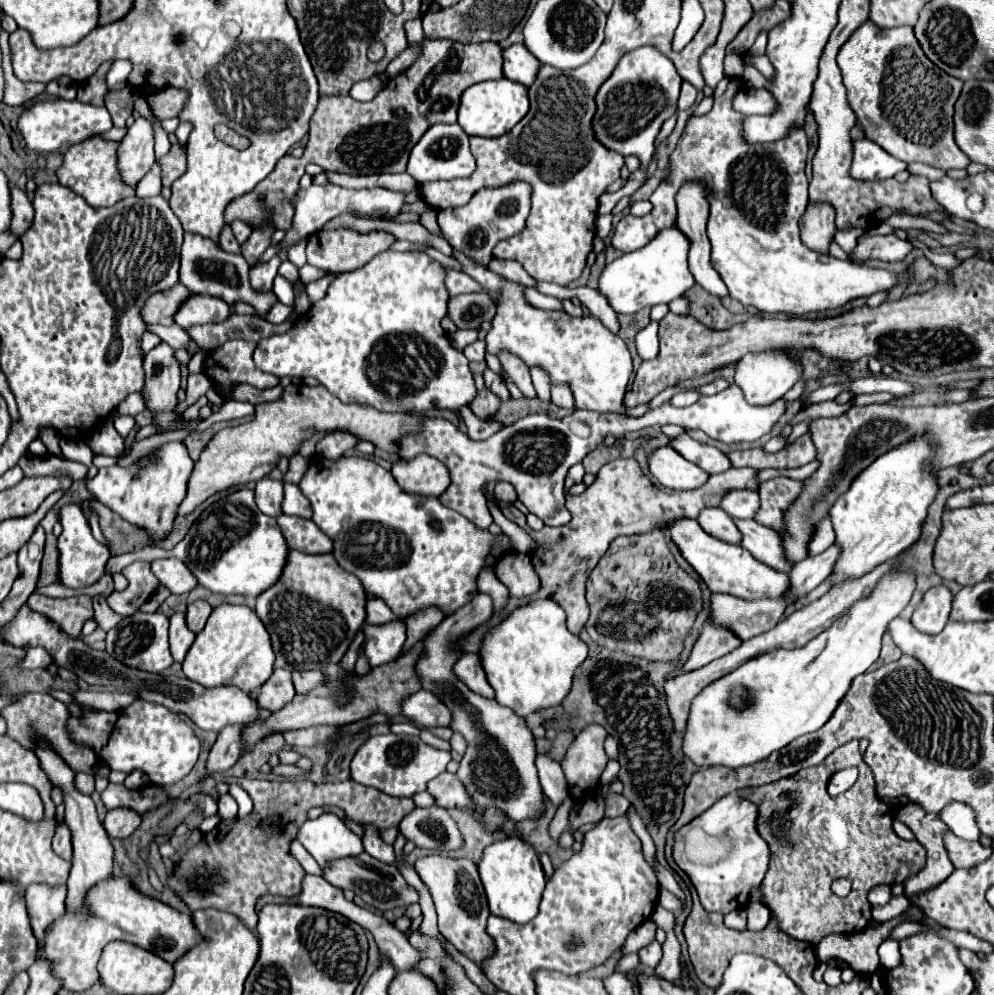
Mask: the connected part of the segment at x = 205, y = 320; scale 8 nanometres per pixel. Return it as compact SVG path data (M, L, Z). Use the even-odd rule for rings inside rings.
M190 294L184 304L176 310L174 324L188 328L194 324L210 324L210 322L222 322L232 314L232 308L210 294Z

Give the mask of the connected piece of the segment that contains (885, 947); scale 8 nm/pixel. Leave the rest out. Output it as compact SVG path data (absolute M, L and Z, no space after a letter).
M884 940L878 948L878 956L880 956L880 968L884 968L884 970L896 968L896 964L900 964L898 942L896 940Z

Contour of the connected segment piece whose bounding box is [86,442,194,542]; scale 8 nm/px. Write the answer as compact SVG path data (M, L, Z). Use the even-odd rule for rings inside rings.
M168 442L158 448L158 462L152 462L146 468L138 468L136 464L128 468L110 466L100 468L96 478L86 480L86 488L94 500L102 502L116 514L120 514L126 522L146 530L152 540L164 540L174 530L174 520L180 502L186 496L188 478L192 474L194 462L188 456L188 450L182 442Z

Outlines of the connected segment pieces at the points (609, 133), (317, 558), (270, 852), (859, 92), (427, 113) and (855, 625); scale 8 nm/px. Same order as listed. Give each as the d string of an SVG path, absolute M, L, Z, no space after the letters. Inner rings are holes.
M642 46L638 50L632 50L620 58L610 78L600 86L596 92L596 116L592 118L592 130L594 136L604 148L614 150L618 154L636 156L640 160L640 168L630 174L624 187L614 193L604 193L599 198L598 215L612 212L616 204L624 196L632 196L648 178L646 168L652 162L654 154L654 140L660 132L662 122L676 114L676 100L680 94L682 78L676 72L676 66L656 48Z
M290 550L286 566L280 574L280 580L272 584L268 590L258 594L256 598L256 614L264 622L272 646L276 652L276 668L284 670L322 670L328 664L336 664L346 654L352 638L362 628L366 620L364 612L366 594L362 590L362 584L356 580L356 576L344 572L332 554L304 554Z
M232 778L234 782L240 782L242 788L250 794L254 802L254 810L246 818L236 818L232 822L218 822L214 830L208 834L202 834L200 842L192 846L180 862L174 864L172 874L168 876L168 888L192 910L202 908L216 908L230 914L240 916L248 928L256 928L258 914L254 910L256 900L264 894L280 894L280 896L298 896L302 890L302 880L306 876L300 862L290 854L290 842L296 838L300 826L308 820L308 810L314 806L338 806L346 812L348 818L354 822L366 826L372 824L376 828L390 828L398 826L398 822L414 808L412 798L392 798L384 796L382 792L376 792L374 788L364 788L356 784L354 780L346 782L326 782L326 784L314 784L310 780L298 780L298 782L268 782L268 780L248 780L248 778Z
M870 20L864 22L838 52L838 66L842 70L844 86L848 92L848 104L856 114L856 120L864 136L884 148L888 154L904 162L924 162L940 170L966 168L970 164L968 156L954 142L954 102L960 96L962 80L940 72L922 52L918 40L912 36L912 26L898 26L890 30L880 30Z
M417 18L404 25L408 45L420 43L420 56L388 84L370 102L358 102L350 96L322 96L318 108L310 120L310 138L304 150L304 160L322 166L324 172L340 174L382 174L382 172L404 172L412 146L436 122L454 124L460 94L476 82L502 78L502 46L496 42L460 44L452 40L428 40L423 33L422 20Z
M892 568L866 598L854 602L844 616L834 620L828 630L812 638L804 648L766 652L712 682L692 700L684 730L684 756L698 768L742 768L762 762L798 736L822 728L852 680L878 660L880 640L888 624L908 606L914 590L914 572ZM872 600L882 600L882 608Z

